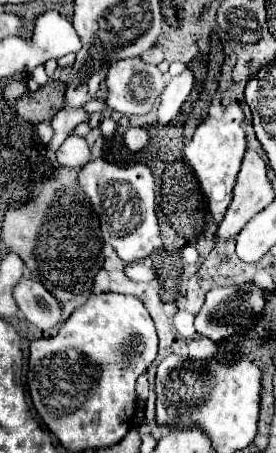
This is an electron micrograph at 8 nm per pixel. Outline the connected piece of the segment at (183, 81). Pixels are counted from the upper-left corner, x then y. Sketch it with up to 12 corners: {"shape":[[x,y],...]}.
{"shape":[[184,71],[160,95],[158,125],[176,117],[192,91],[194,75]]}

